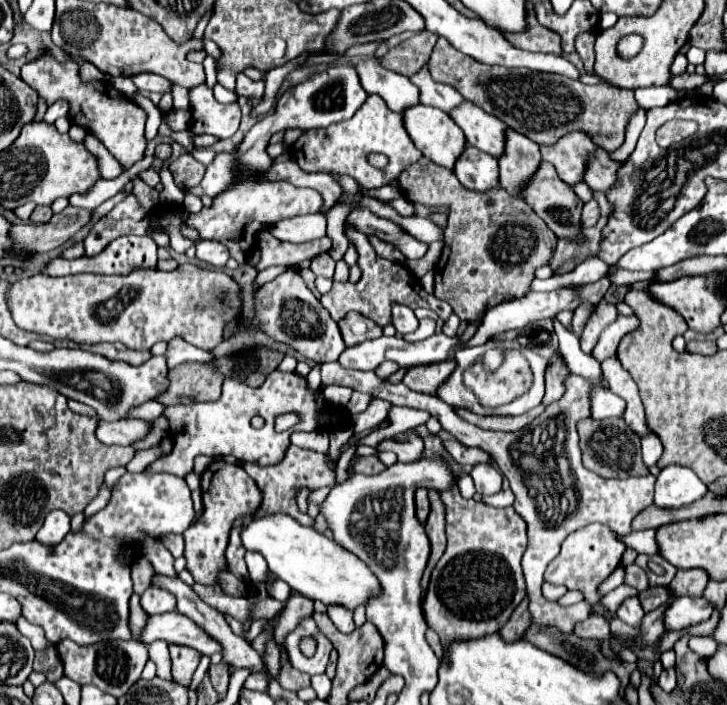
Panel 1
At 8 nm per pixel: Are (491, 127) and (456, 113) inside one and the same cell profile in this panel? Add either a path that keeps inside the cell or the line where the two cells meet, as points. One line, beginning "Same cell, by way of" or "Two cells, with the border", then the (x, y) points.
Same cell, by way of (484, 121)

